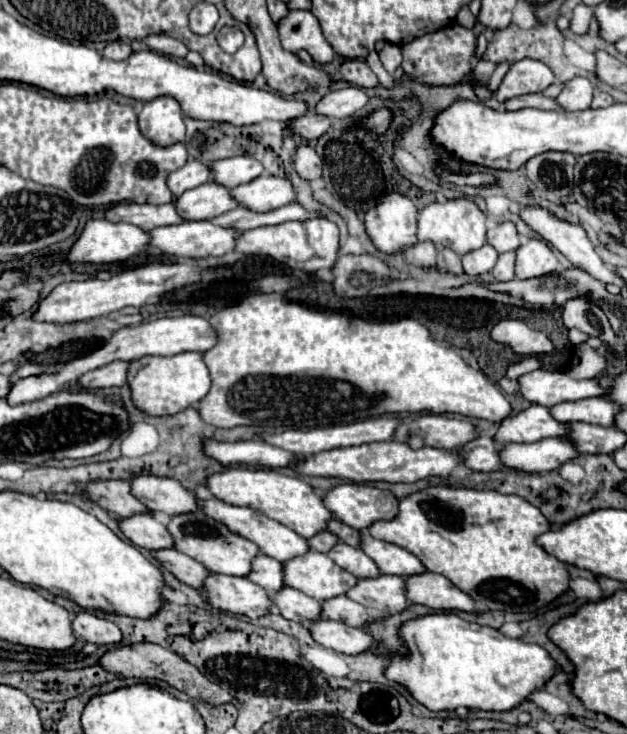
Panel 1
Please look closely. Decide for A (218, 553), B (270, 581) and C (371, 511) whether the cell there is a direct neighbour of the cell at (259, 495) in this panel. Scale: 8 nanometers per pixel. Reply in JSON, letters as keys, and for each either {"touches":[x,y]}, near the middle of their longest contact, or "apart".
{"A":"apart","B":"apart","C":{"touches":[327,507]}}

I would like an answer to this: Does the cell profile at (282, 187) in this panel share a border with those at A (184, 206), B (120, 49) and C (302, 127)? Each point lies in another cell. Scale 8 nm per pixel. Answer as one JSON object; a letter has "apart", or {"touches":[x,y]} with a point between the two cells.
{"A":{"touches":[232,198]},"B":"apart","C":"apart"}

